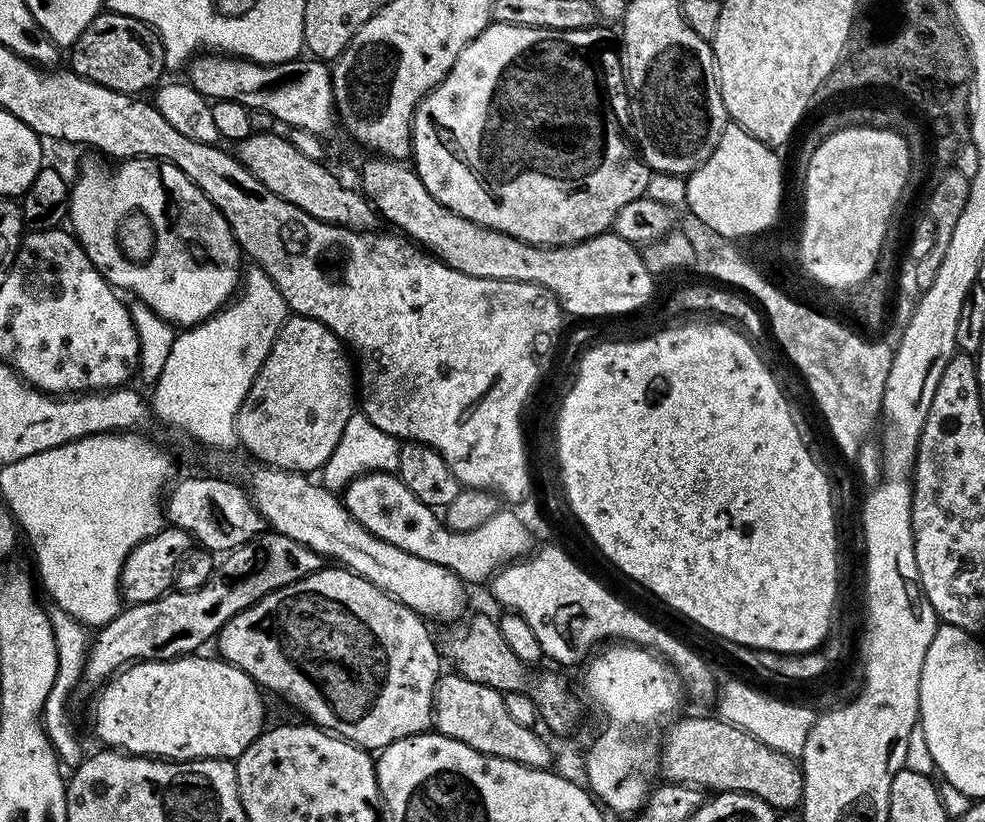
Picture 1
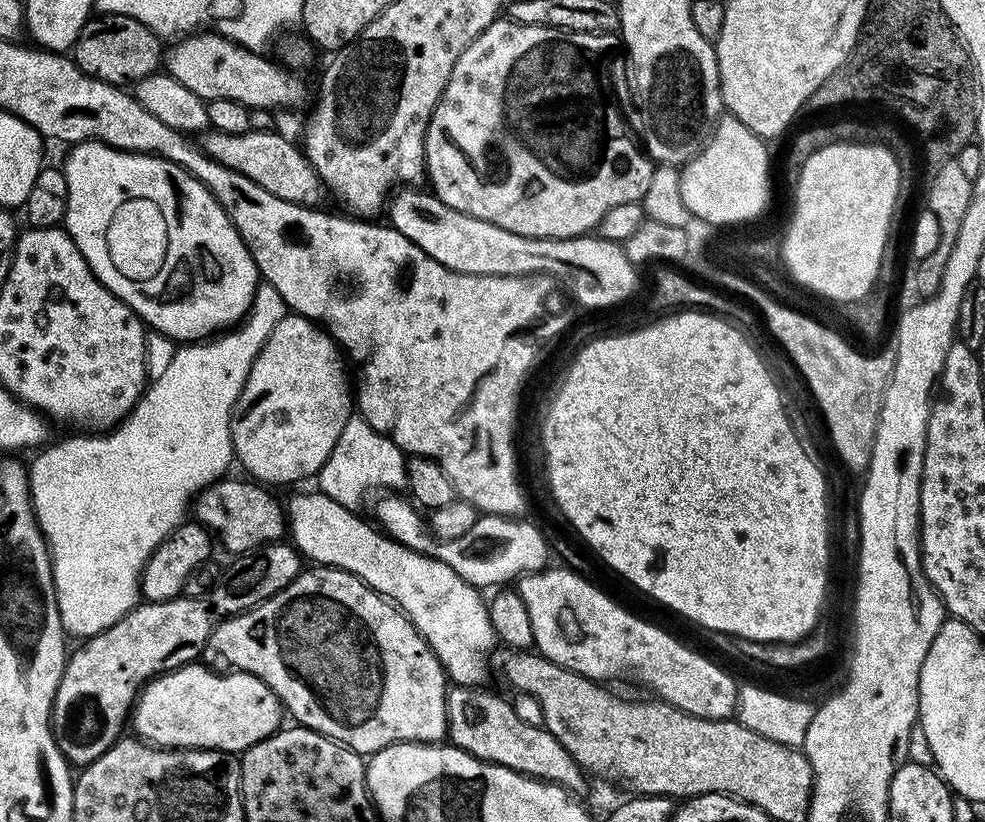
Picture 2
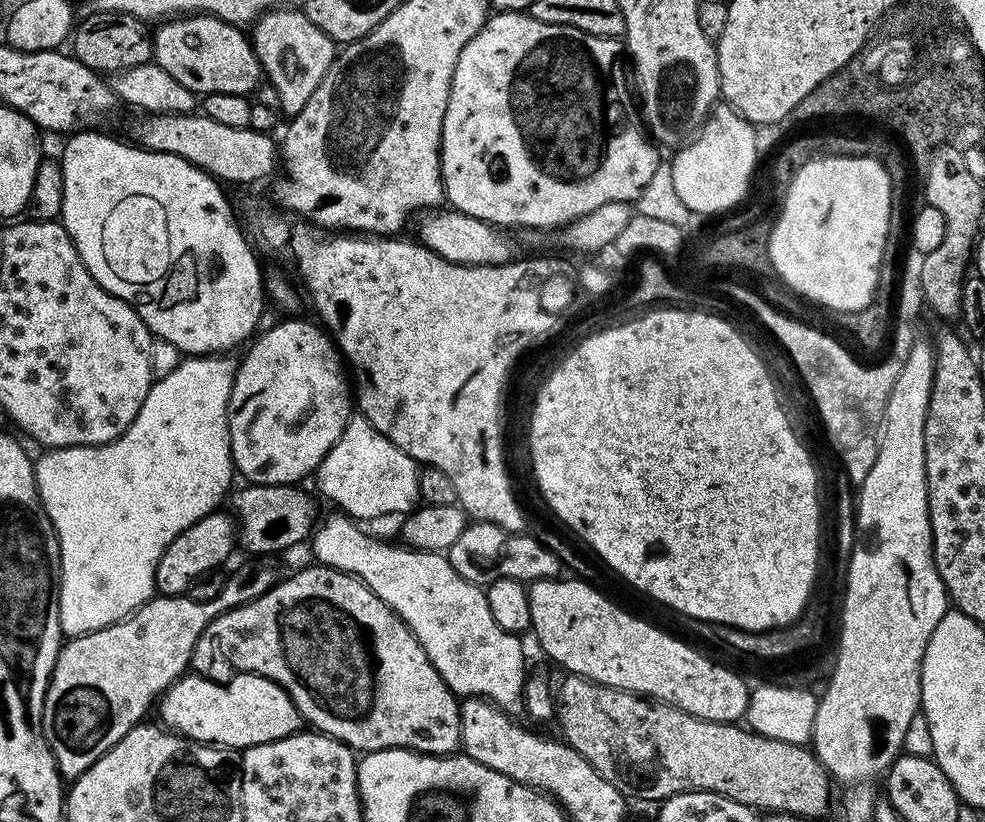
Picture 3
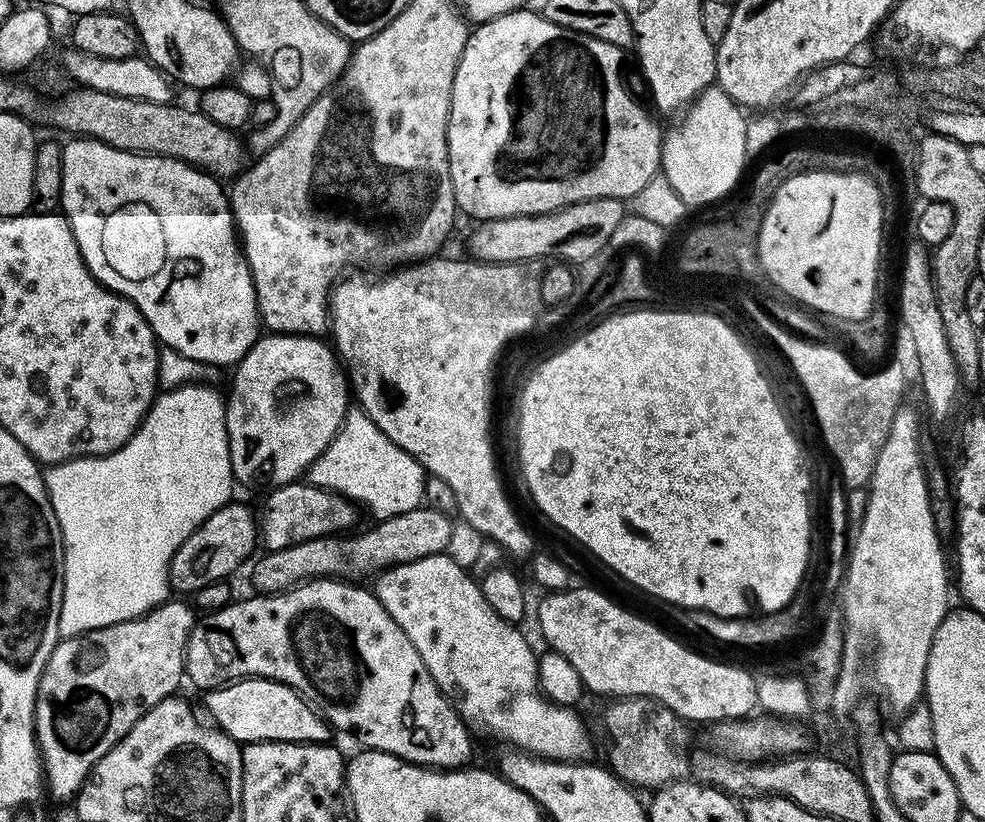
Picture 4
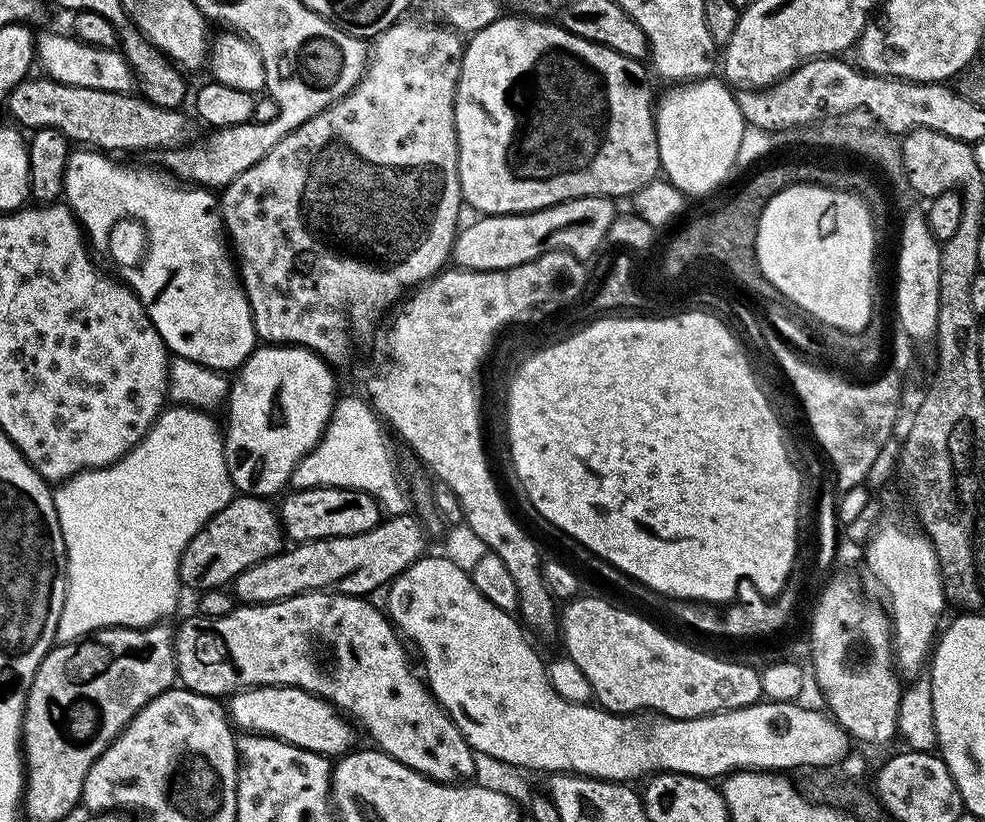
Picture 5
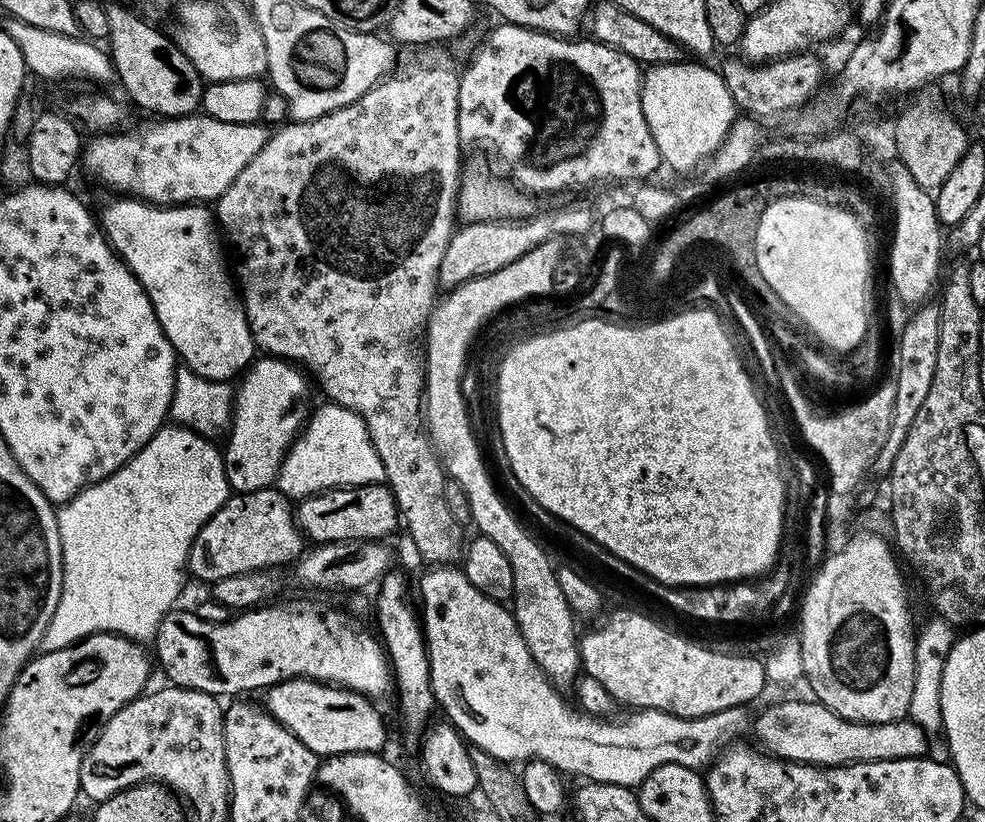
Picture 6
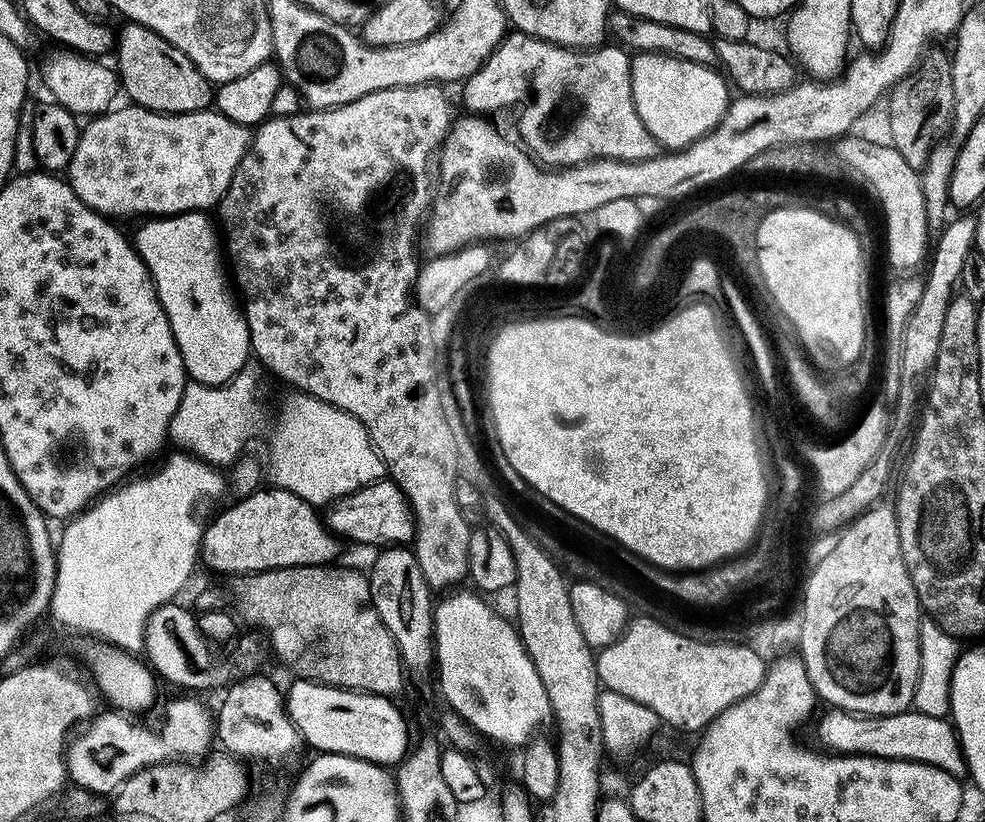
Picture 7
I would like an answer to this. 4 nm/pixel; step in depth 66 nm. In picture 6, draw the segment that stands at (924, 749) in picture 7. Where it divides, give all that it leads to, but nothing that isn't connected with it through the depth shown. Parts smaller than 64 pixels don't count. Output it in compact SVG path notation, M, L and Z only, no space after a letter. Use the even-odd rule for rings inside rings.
M815 699L784 700L760 712L756 720L759 747L769 756L814 764L822 768L841 768L843 764L869 764L879 760L905 760L923 757L926 733L922 726L907 718L885 724L863 724L834 714Z

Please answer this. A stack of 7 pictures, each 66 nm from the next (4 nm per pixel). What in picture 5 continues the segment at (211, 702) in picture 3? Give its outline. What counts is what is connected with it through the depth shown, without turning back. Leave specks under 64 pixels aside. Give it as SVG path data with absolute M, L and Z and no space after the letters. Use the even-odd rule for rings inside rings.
M245 688L227 701L226 711L237 729L244 728L240 730L273 736L287 744L317 752L320 756L336 758L347 753L350 748L348 743L352 740L353 725L349 717L329 704L324 697L315 696L301 688Z

